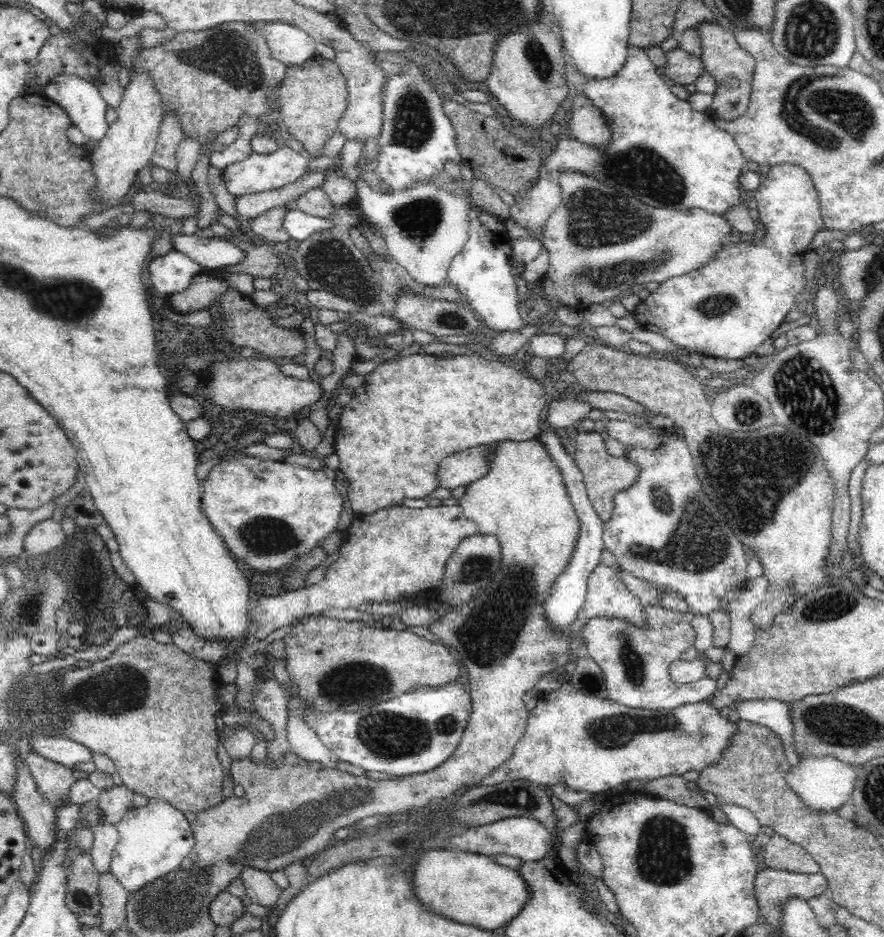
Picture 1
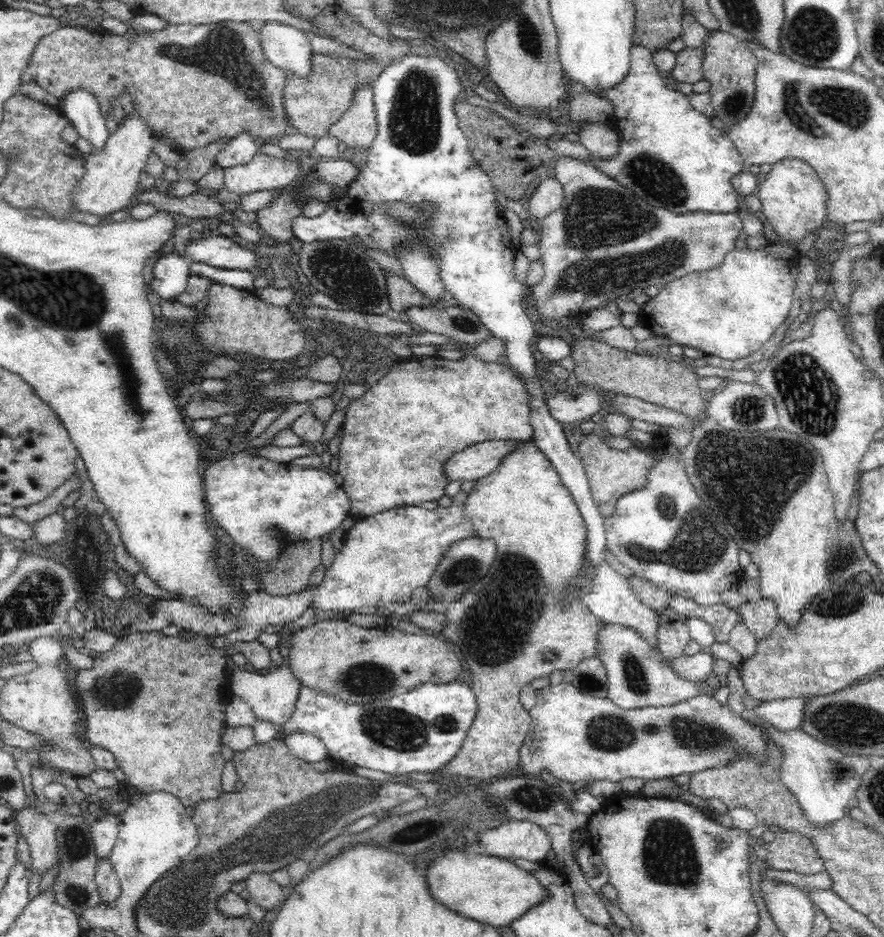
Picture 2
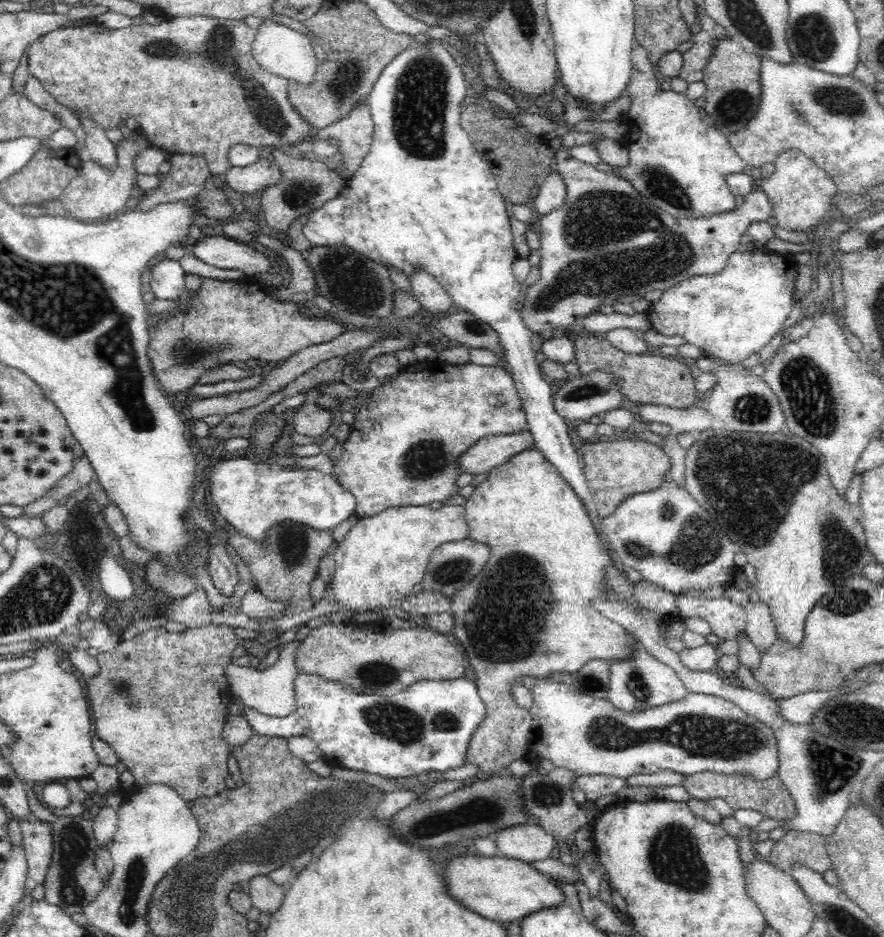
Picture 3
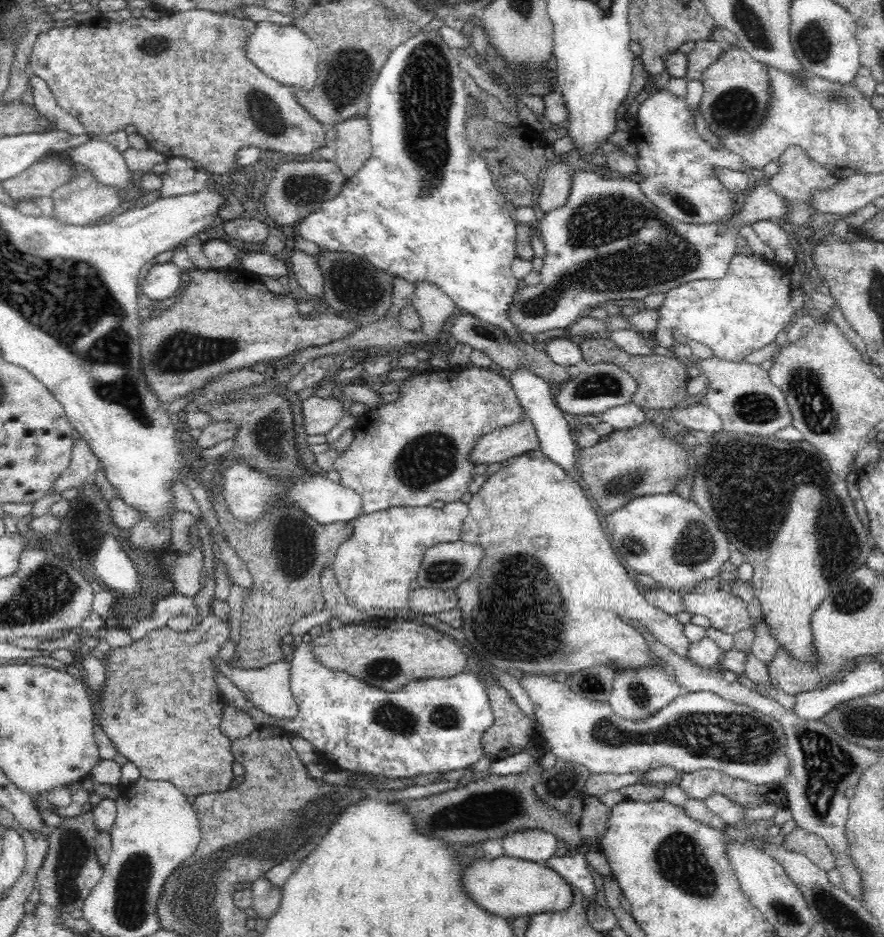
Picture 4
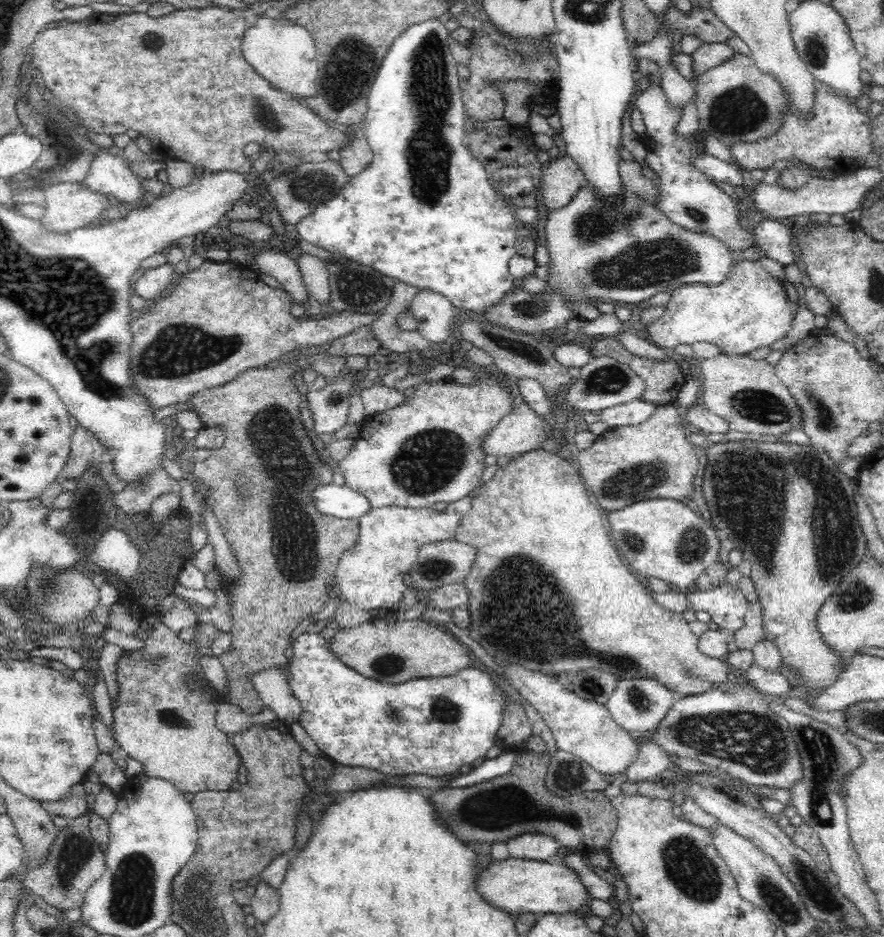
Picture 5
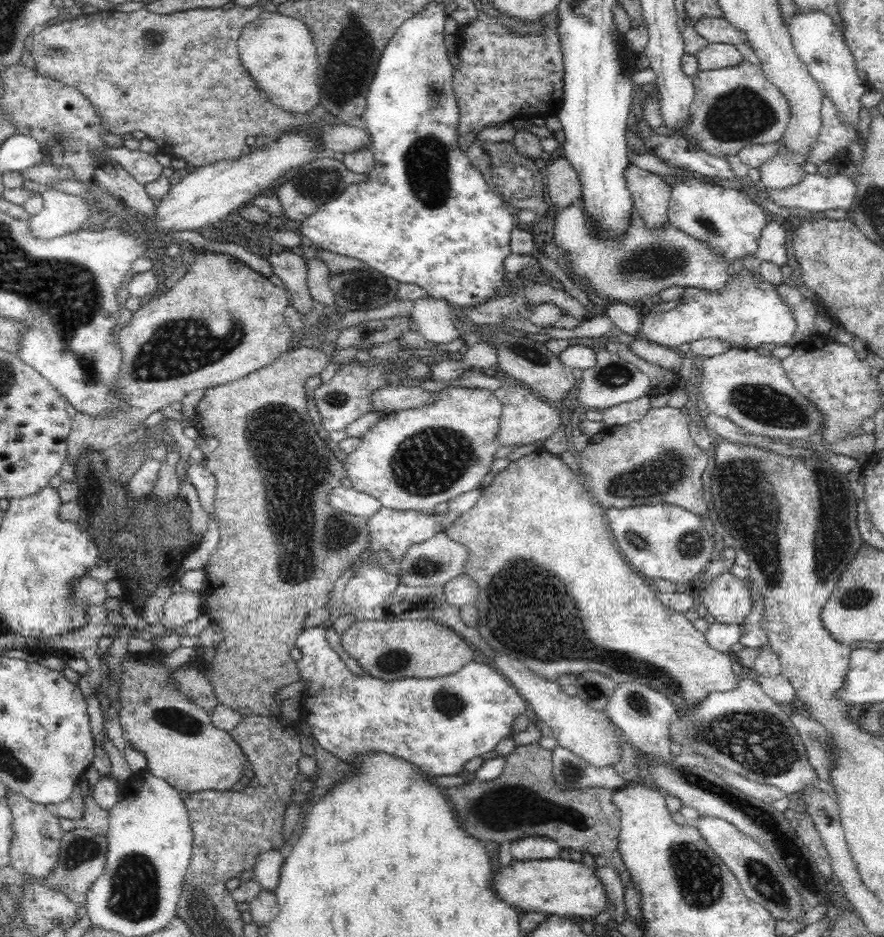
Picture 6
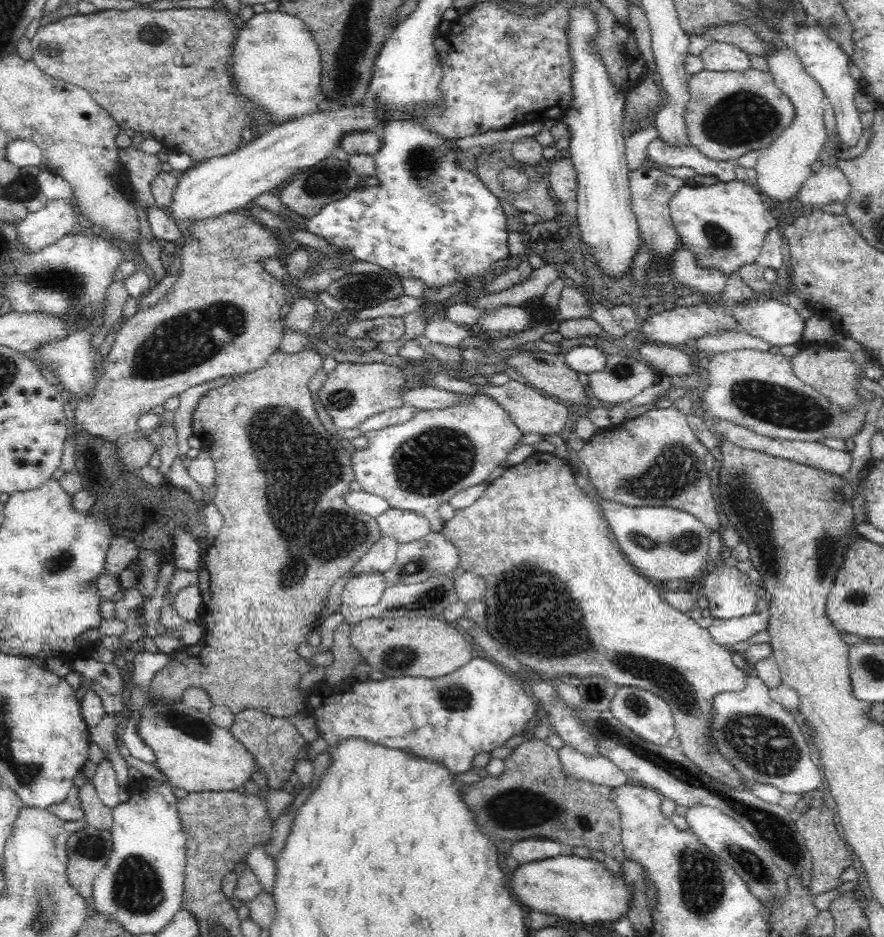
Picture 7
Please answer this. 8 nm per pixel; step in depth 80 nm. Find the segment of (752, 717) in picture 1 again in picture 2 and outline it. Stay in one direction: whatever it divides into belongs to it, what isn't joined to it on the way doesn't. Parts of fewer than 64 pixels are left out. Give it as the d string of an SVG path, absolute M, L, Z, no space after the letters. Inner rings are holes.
M800 697L760 701L754 708L754 713L758 720L768 721L774 729L787 733L799 728L806 700L807 698Z

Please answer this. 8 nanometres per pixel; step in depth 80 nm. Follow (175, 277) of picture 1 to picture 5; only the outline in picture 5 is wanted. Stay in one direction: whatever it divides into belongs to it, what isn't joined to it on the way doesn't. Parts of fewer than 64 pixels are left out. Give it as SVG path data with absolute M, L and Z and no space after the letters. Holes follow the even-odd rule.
M165 263L158 268L147 269L144 275L134 282L133 290L146 300L162 296L174 286L174 267Z

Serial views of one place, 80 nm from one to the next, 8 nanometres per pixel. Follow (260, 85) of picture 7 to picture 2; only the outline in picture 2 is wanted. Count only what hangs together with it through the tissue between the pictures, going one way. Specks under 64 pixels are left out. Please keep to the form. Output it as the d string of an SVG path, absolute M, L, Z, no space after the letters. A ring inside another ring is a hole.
M276 21L265 23L260 31L260 46L268 63L289 75L310 75L314 51L306 33Z

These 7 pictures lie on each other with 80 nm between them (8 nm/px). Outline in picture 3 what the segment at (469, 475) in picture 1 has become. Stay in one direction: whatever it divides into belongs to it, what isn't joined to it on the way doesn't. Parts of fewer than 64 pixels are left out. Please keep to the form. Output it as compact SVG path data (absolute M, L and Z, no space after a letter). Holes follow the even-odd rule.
M529 431L512 436L488 436L478 440L458 458L459 472L475 476L490 473L519 452L532 449L533 445L533 436Z

